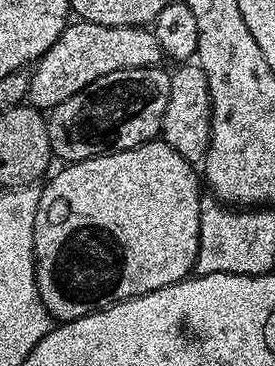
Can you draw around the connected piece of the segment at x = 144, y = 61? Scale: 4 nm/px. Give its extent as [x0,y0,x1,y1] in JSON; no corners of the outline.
[27,19,163,110]

